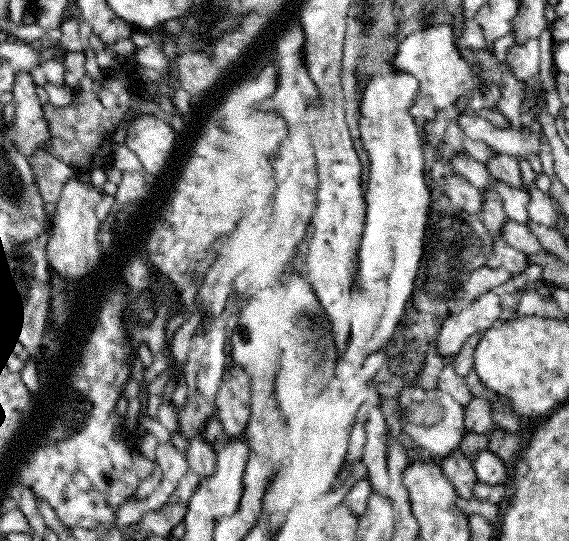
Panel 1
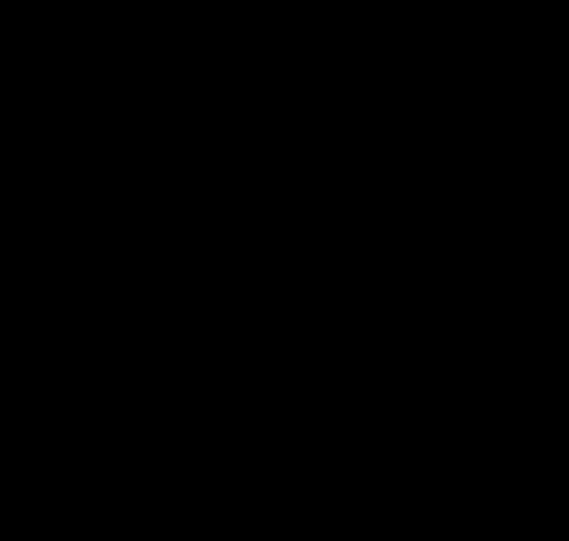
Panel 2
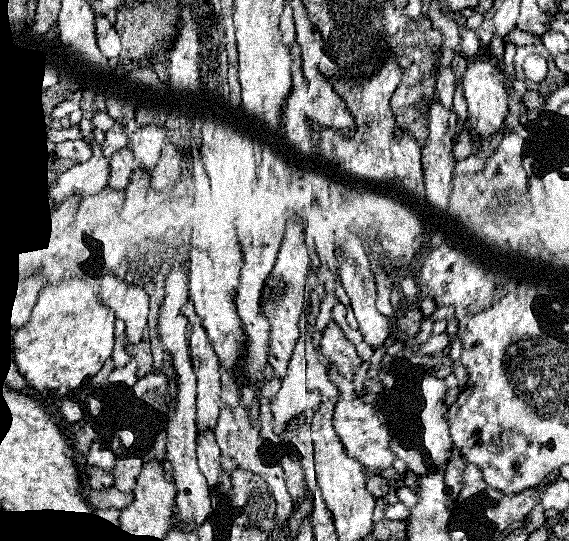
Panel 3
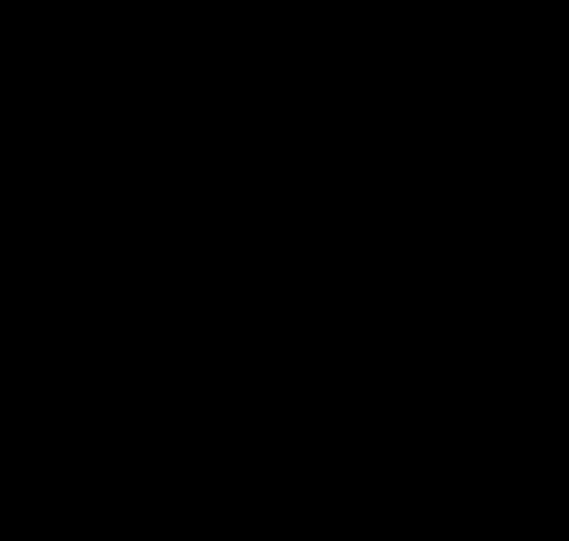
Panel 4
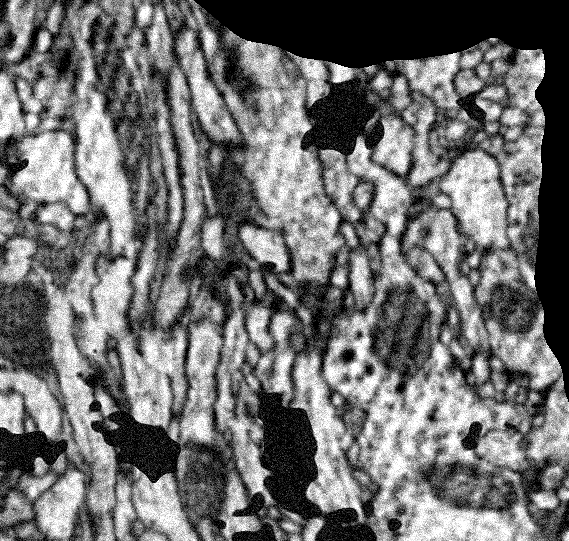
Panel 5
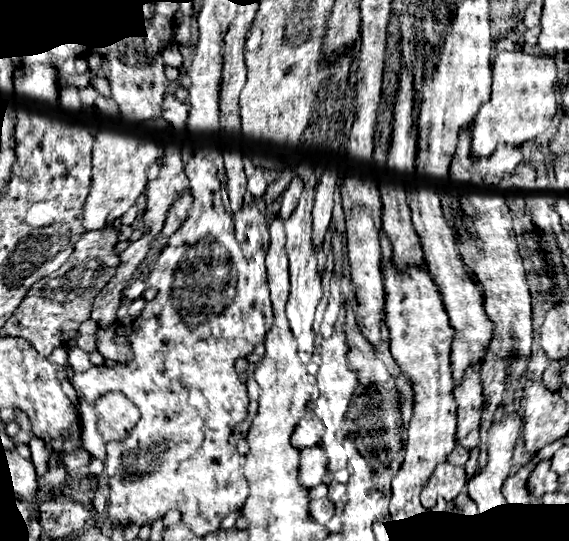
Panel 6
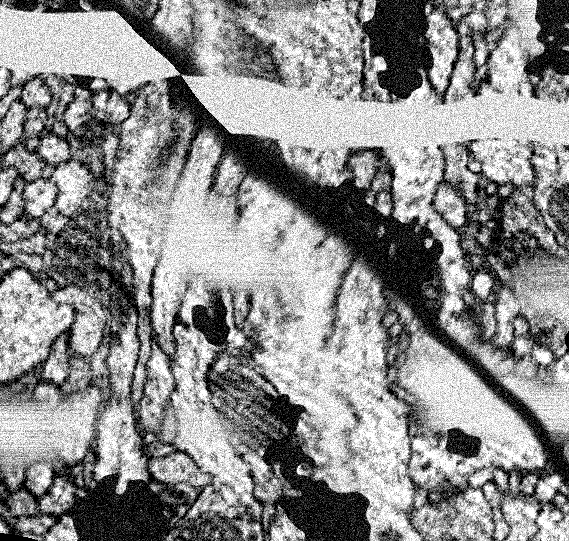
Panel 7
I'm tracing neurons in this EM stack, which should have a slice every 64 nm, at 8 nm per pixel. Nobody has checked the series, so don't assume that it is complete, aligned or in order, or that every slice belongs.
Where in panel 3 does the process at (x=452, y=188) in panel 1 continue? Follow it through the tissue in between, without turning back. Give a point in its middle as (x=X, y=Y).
(x=170, y=160)

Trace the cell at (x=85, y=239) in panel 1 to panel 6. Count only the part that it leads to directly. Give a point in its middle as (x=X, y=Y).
(x=124, y=156)

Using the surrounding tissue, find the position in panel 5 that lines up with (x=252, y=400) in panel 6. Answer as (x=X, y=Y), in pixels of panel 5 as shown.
(x=353, y=450)

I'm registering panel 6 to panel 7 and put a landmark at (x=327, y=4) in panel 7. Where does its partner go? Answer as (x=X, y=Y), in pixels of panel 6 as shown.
(x=272, y=50)

